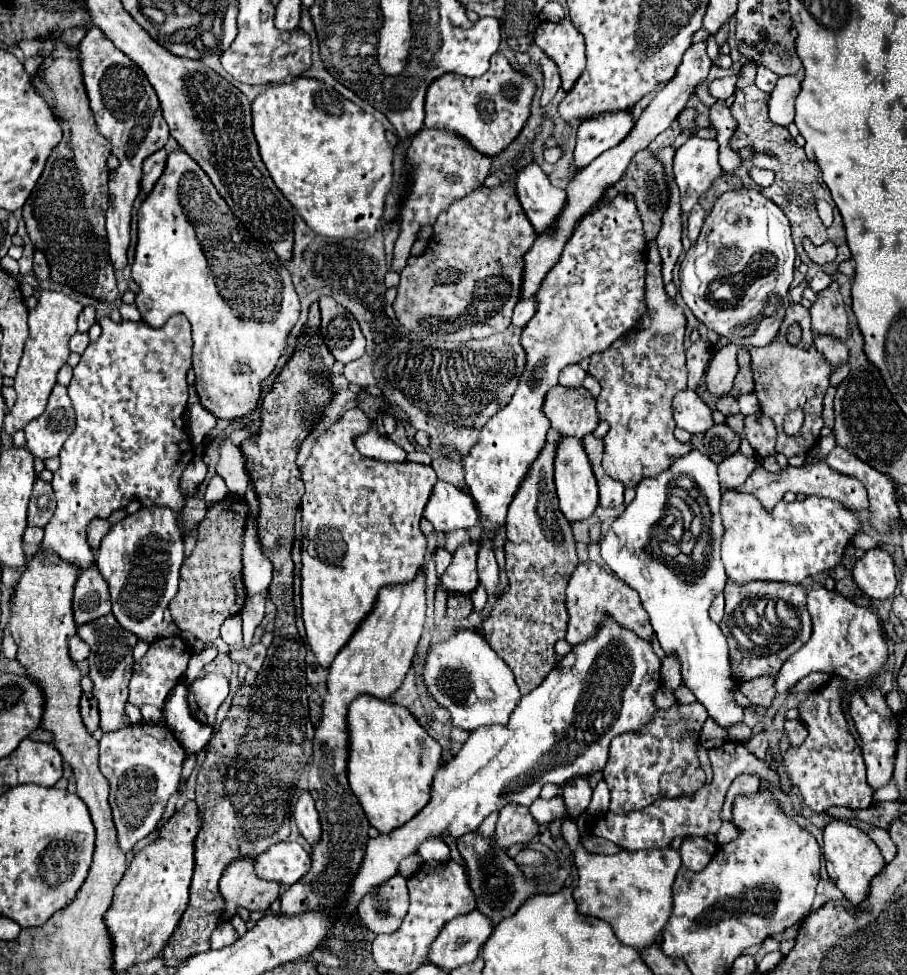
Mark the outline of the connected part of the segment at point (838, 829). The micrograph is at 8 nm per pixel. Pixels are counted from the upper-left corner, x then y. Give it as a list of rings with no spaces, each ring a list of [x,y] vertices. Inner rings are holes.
[[[834,819],[824,827],[822,851],[826,857],[826,869],[830,879],[842,889],[846,899],[850,899],[854,905],[860,903],[868,895],[868,881],[884,867],[884,859],[876,843],[856,825]]]

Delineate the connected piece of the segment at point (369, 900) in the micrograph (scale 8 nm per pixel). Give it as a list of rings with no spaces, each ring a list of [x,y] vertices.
[[[398,873],[380,889],[372,891],[372,895],[364,897],[358,909],[358,917],[362,923],[372,929],[376,935],[392,933],[400,927],[410,905],[406,879]]]

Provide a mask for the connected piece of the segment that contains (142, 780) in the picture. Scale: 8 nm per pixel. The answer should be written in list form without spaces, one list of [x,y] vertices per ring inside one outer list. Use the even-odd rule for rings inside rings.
[[[136,723],[104,733],[100,739],[100,771],[110,783],[110,807],[122,853],[128,853],[136,841],[156,829],[166,801],[178,791],[184,757],[182,745],[164,723]]]

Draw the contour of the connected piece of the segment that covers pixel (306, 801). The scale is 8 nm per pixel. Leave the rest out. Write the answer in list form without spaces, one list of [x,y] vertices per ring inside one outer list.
[[[302,793],[298,803],[296,803],[296,813],[294,813],[296,825],[300,829],[300,835],[310,843],[318,845],[322,837],[322,827],[320,827],[320,815],[314,807],[314,799],[310,793]]]

